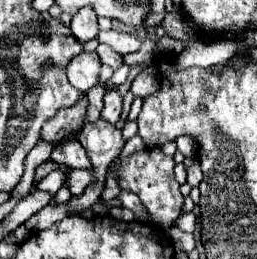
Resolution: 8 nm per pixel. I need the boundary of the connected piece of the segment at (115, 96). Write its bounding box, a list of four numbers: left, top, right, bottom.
[102,91,122,123]

